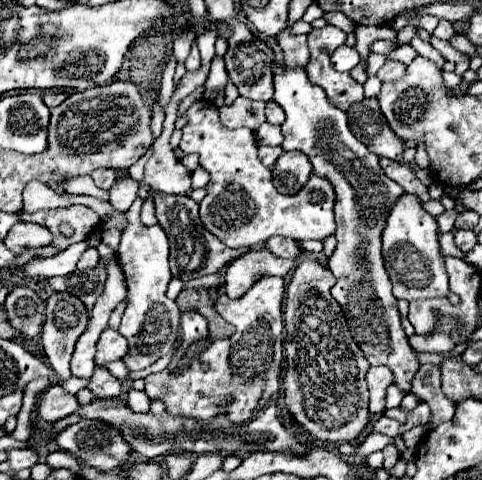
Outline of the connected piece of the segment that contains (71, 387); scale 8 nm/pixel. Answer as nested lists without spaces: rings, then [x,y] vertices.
[[[72,376],[68,381],[62,382],[58,380],[56,384],[64,387],[68,393],[72,395],[76,395],[76,393],[78,393],[79,390],[81,390],[84,387],[87,387],[88,380],[84,378],[76,378]]]

